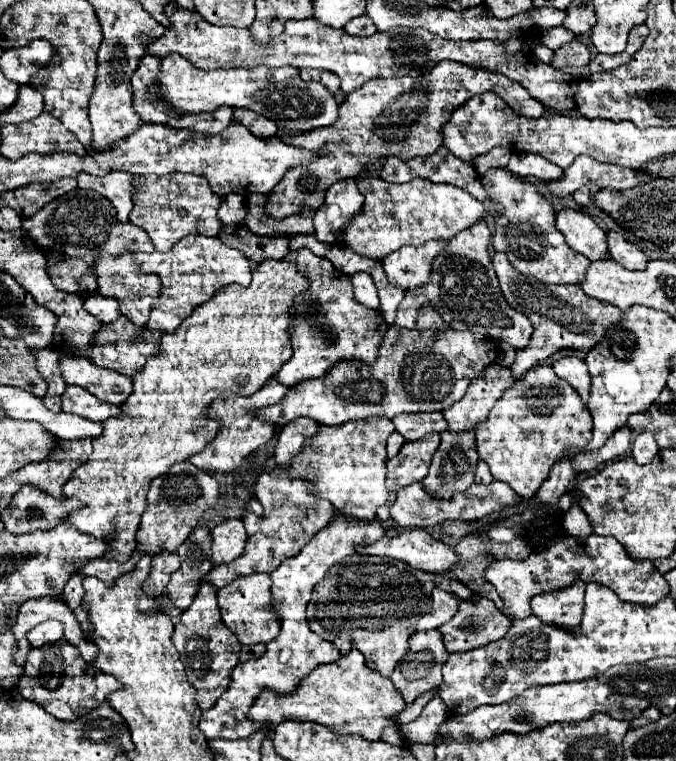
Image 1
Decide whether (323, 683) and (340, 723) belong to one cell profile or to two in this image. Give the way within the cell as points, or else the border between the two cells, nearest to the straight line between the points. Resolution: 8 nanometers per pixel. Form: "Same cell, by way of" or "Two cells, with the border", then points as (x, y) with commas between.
Same cell, by way of (343, 704)

